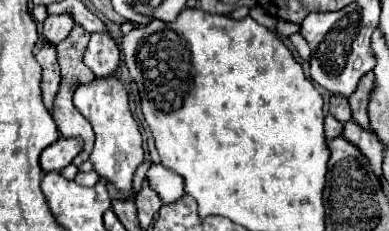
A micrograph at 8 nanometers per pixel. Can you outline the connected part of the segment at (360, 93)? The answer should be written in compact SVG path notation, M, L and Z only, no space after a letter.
M364 74L360 78L358 88L354 90L354 94L348 98L350 108L352 108L352 120L362 126L362 128L370 128L370 120L366 114L366 106L368 106L368 96L372 90L372 74Z

